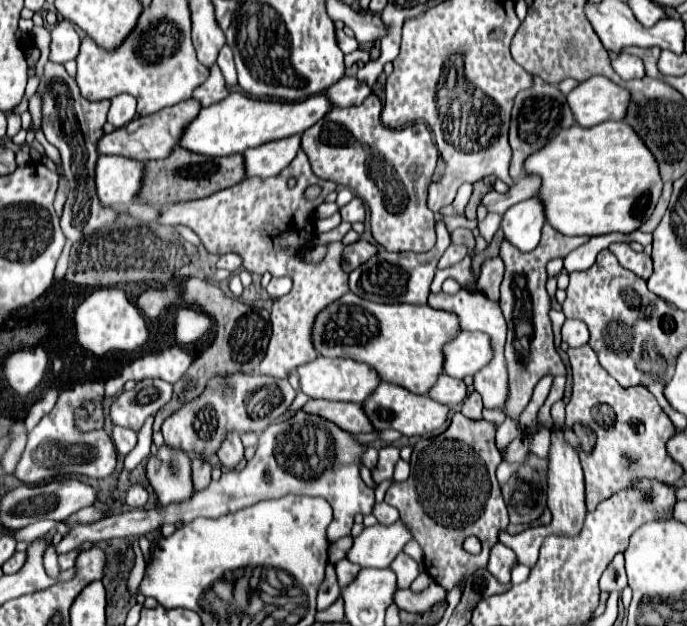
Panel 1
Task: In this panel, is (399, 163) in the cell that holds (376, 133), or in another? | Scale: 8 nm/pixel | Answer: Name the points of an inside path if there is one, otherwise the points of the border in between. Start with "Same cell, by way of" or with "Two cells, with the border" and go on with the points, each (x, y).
Same cell, by way of (385, 146)

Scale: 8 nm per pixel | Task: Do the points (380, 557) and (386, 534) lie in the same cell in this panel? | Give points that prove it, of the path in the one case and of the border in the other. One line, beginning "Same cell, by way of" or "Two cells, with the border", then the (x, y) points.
Same cell, by way of (382, 546)

